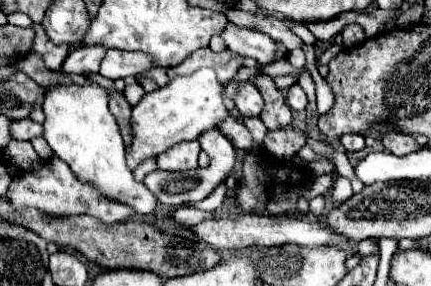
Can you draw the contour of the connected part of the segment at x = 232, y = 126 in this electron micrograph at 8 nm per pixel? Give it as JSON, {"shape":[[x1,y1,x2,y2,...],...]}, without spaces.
{"shape":[[233,117,223,121,223,125,219,125,217,131,223,133,235,145,235,149,249,151,253,147,253,137,251,137,249,129,243,123,239,123,237,119,233,119]]}

